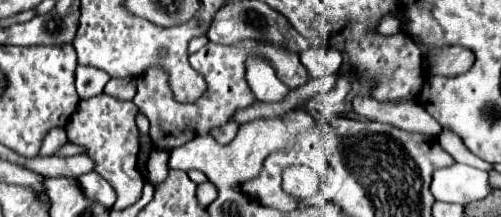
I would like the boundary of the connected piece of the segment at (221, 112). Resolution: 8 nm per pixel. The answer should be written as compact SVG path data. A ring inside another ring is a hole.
M243 41L237 45L217 45L217 43L207 43L203 49L199 49L197 53L191 55L191 65L195 71L199 71L205 81L207 81L207 91L201 95L199 101L195 103L179 103L173 99L173 93L167 85L167 73L161 65L153 65L151 69L147 69L147 73L143 73L143 77L137 79L137 95L133 99L133 103L139 107L139 111L149 119L151 123L151 141L153 145L165 151L171 151L187 141L191 141L197 135L205 135L209 133L213 127L221 127L225 123L229 123L231 115L237 109L243 109L251 103L255 103L255 97L251 93L251 89L247 87L245 81L245 59L253 53L263 53L271 65L277 71L277 77L283 81L289 89L295 89L305 85L305 81L309 79L307 69L301 65L299 57L295 53L287 53L283 49L277 49L273 45L267 43L255 43L255 41Z

